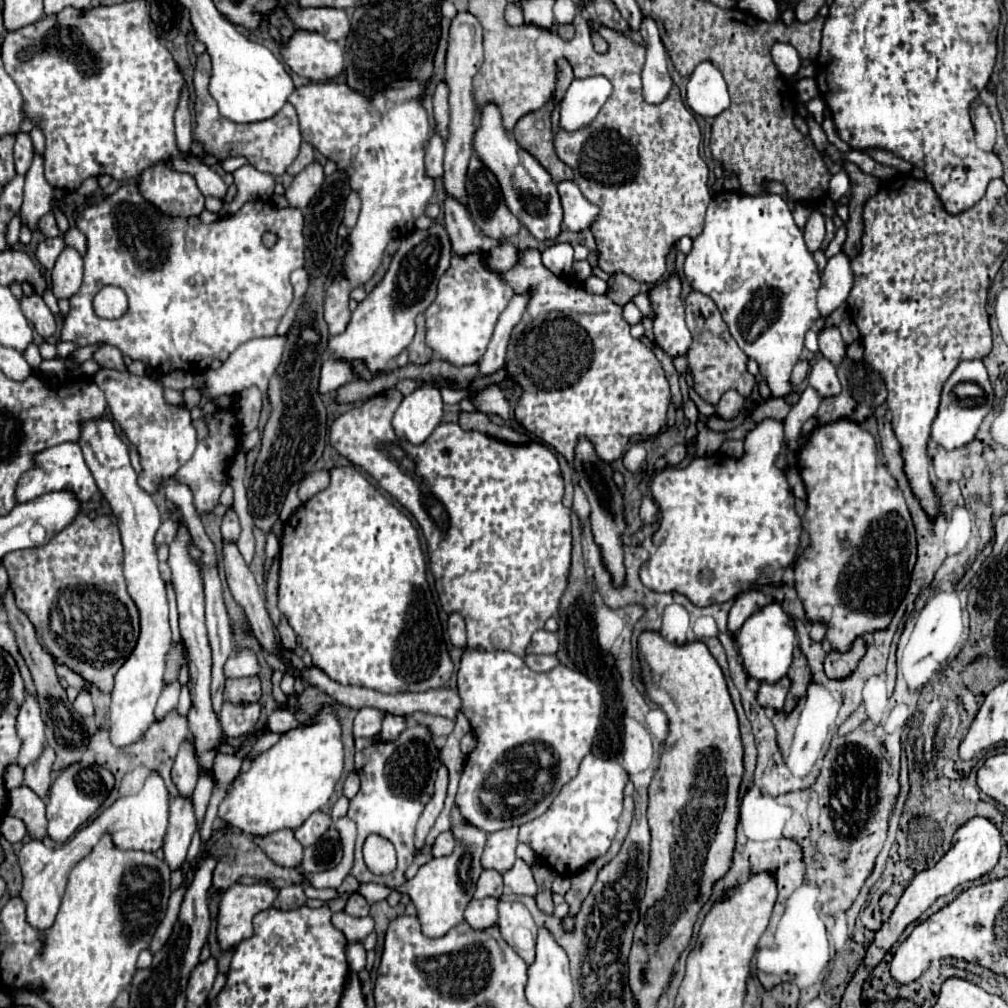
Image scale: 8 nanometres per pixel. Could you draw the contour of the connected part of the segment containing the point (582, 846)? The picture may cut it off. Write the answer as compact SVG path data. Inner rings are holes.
M588 753L580 763L578 775L562 787L550 809L534 821L520 825L520 841L526 843L536 857L550 865L558 875L574 877L582 867L608 851L622 813L626 781L628 773L618 761L606 761Z

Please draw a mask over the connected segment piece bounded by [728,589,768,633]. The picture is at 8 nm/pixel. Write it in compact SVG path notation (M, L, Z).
M748 589L744 593L740 593L734 599L734 605L730 609L730 617L728 617L728 627L732 633L738 631L738 627L742 627L742 623L754 613L758 611L758 607L762 607L762 603L768 603L768 599L764 597L764 593L760 593L758 589Z

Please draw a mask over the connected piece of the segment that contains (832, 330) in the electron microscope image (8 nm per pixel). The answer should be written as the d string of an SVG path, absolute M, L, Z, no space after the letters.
M822 327L818 331L818 343L820 343L820 351L822 355L832 361L834 365L838 365L842 359L844 359L844 349L846 349L846 343L842 341L840 337L840 331L838 327Z

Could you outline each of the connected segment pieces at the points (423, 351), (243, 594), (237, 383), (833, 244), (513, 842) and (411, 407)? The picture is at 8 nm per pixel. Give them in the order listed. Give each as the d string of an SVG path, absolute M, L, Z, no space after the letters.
M424 315L416 317L416 335L414 341L408 345L408 353L410 363L428 363L432 359L432 351L424 339Z
M224 541L222 545L222 557L224 557L224 571L226 571L226 583L234 595L234 599L242 605L254 637L260 641L264 649L276 655L276 643L274 643L274 625L270 621L270 615L264 607L264 597L258 591L258 585L254 581L254 575L250 573L248 565L244 563L236 543Z
M274 335L274 337L258 337L252 339L244 345L240 345L224 363L220 369L208 369L206 375L210 375L210 387L206 387L204 393L208 393L210 397L218 397L224 393L238 393L246 387L256 385L260 391L268 389L268 381L270 377L276 373L278 365L282 363L282 353L284 353L284 345L286 345L286 335Z
M844 225L837 230L834 239L830 242L827 249L824 251L824 254L827 259L833 257L834 255L837 255L842 251L842 246L846 240L846 236L847 229L846 226Z
M518 827L500 829L488 835L484 853L482 853L482 867L494 871L508 871L516 859L516 845L518 845Z
M422 381L420 387L402 399L394 413L392 427L398 437L408 439L414 445L424 443L434 427L442 421L442 409L444 401L440 387L436 383Z

